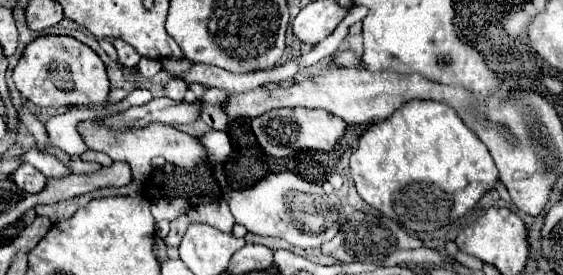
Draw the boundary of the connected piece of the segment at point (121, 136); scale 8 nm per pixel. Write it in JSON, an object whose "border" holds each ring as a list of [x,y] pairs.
{"border":[[[84,120],[78,124],[78,130],[82,132],[84,142],[90,150],[106,152],[112,160],[130,162],[130,166],[134,170],[134,178],[138,174],[144,174],[148,170],[148,160],[152,160],[156,156],[162,156],[162,158],[166,158],[166,162],[170,162],[178,168],[184,168],[184,170],[196,170],[200,162],[208,160],[208,152],[198,138],[194,138],[178,128],[172,128],[172,126],[148,126],[148,128],[140,128],[140,130],[116,132],[116,130],[108,130],[104,126],[98,126],[92,120]]]}

